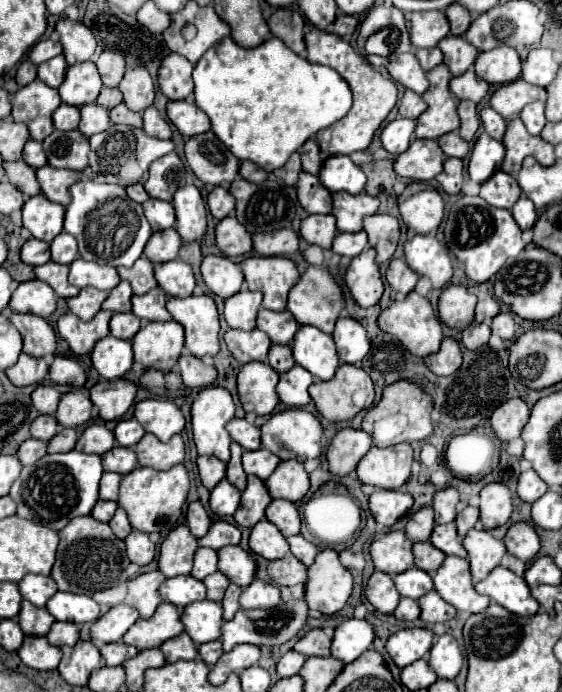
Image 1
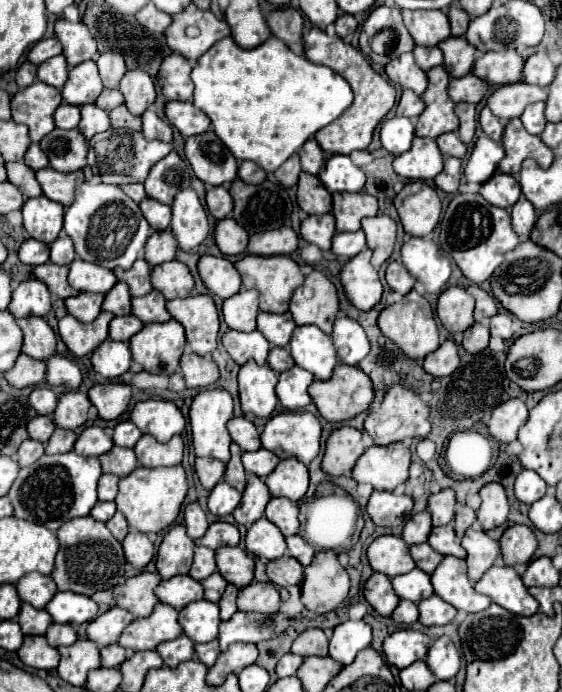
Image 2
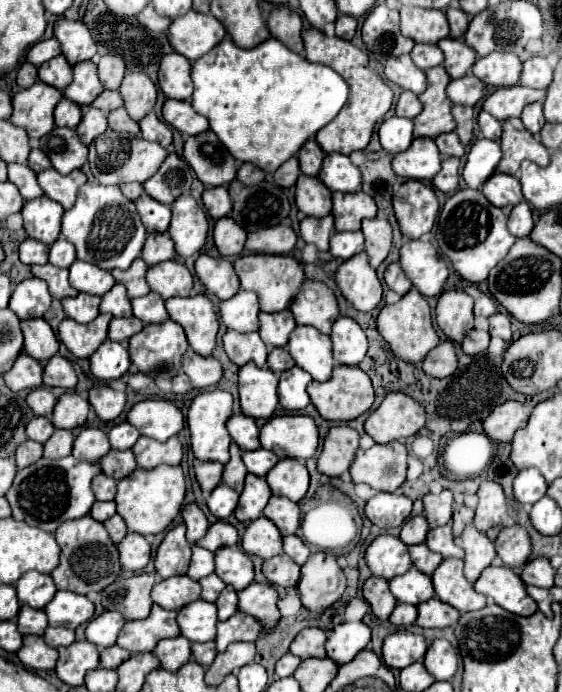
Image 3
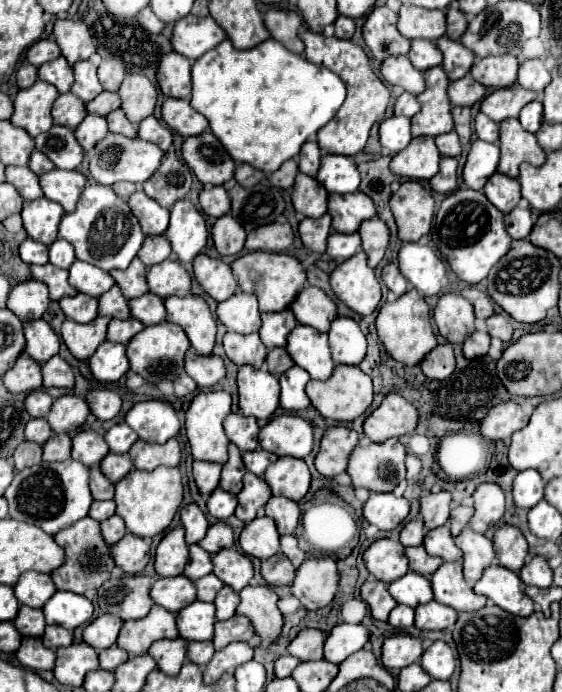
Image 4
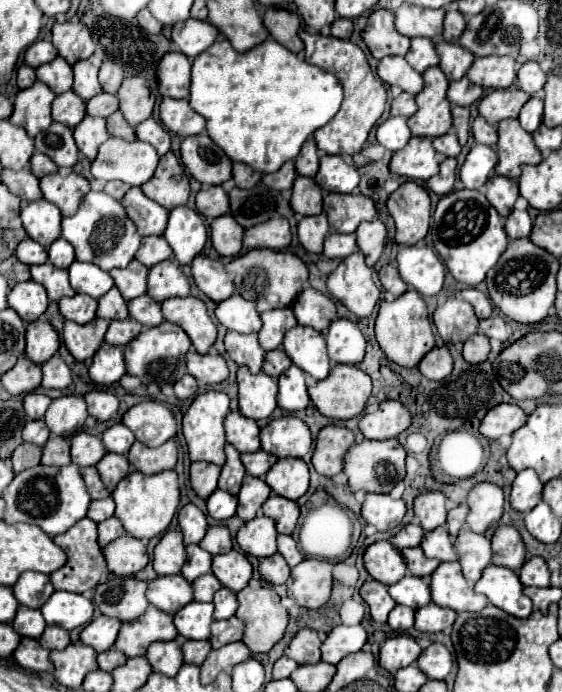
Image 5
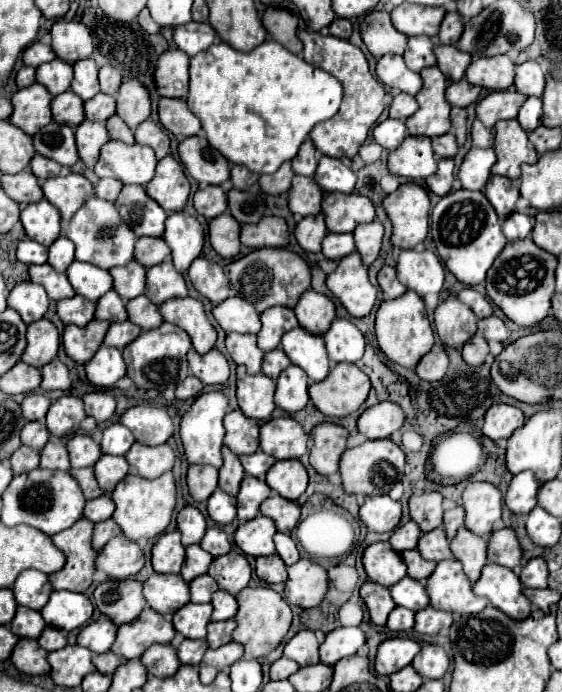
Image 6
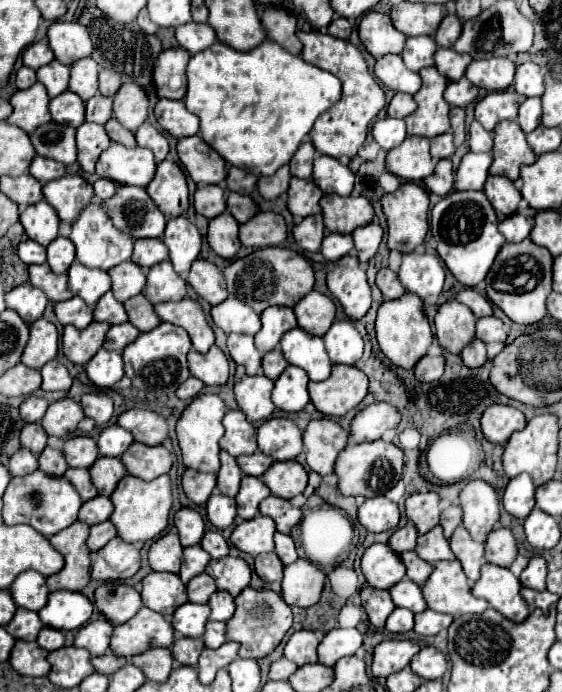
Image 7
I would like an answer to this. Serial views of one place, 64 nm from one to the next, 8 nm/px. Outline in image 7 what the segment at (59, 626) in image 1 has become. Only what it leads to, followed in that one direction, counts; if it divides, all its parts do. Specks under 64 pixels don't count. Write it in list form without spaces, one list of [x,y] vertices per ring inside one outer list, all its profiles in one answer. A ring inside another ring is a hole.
[[[42,628],[38,634],[38,646],[52,652],[64,646],[64,632],[62,630],[54,630],[54,628]]]

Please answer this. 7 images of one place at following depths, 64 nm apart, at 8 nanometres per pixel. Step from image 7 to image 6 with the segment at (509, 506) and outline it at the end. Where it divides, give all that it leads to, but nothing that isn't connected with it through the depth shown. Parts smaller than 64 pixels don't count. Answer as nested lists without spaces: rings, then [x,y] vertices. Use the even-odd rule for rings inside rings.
[[[528,470],[516,474],[504,496],[508,510],[514,514],[528,514],[536,506],[538,488],[540,488],[540,484],[536,482],[534,474],[530,474]]]

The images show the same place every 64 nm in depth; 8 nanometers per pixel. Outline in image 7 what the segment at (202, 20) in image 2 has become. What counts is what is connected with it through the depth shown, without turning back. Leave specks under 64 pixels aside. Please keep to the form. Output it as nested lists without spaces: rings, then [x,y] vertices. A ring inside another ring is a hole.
[[[188,22],[180,28],[176,28],[176,40],[182,48],[186,48],[190,54],[196,54],[216,42],[216,32],[208,24]]]

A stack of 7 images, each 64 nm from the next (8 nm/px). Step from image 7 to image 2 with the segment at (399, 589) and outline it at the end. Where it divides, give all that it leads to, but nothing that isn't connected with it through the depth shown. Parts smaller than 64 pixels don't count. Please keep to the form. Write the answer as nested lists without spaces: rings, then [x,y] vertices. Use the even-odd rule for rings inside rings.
[[[418,568],[406,572],[404,576],[394,576],[392,588],[394,588],[394,592],[400,600],[410,600],[410,602],[416,602],[416,604],[434,594],[430,576],[424,574],[422,570],[418,570]]]

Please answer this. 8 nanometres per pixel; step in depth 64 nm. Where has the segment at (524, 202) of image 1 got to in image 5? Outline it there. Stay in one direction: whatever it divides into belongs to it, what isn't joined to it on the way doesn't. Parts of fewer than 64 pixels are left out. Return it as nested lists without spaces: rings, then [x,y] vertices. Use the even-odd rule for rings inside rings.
[[[512,210],[510,216],[506,218],[506,226],[504,226],[508,238],[526,238],[532,230],[532,220],[528,216],[526,210]]]

